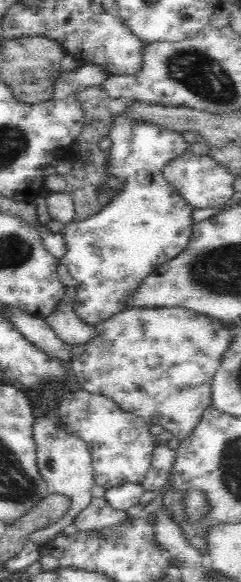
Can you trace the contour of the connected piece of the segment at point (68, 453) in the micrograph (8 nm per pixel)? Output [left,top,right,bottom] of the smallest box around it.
[27,417,94,546]

